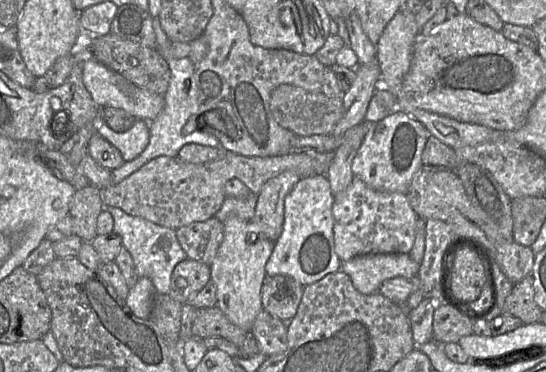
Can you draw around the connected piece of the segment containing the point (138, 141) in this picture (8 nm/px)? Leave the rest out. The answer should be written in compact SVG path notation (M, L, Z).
M97 117L94 121L96 132L120 151L125 162L137 158L147 147L149 125L150 122L136 119L129 130L118 133L113 131L102 117Z

